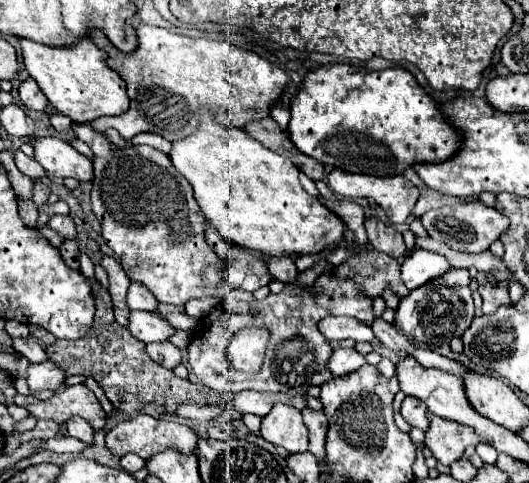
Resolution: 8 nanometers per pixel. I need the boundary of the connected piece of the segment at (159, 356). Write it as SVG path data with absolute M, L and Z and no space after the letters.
M168 341L166 343L150 343L150 345L146 345L146 351L152 357L152 361L156 361L158 365L162 365L166 369L174 369L182 363L182 351Z

